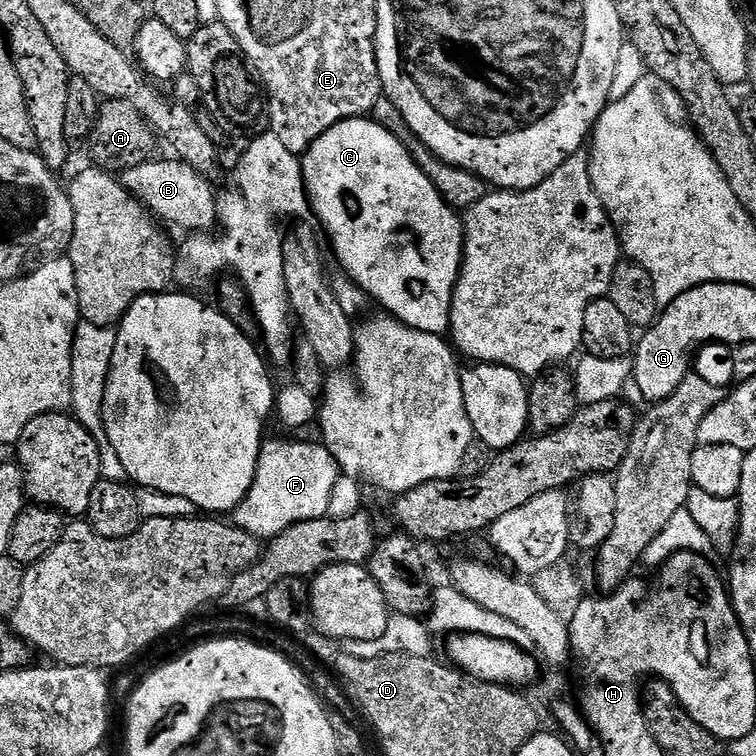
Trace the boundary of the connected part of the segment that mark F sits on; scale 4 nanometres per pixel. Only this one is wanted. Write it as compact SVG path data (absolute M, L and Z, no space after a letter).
M274 440L263 447L252 488L232 514L235 527L259 540L269 540L300 521L328 514L331 494L340 477L339 466L320 442Z

